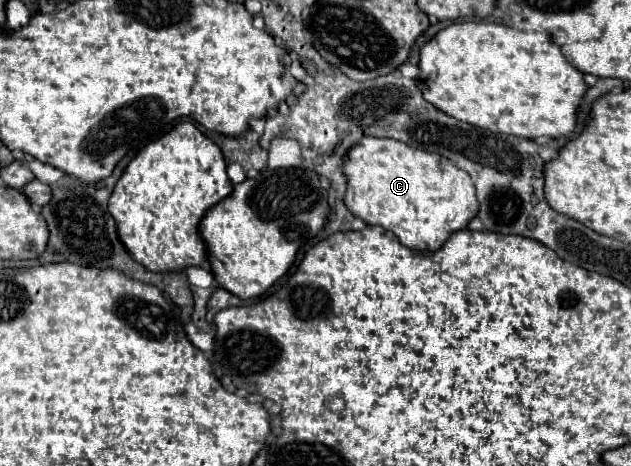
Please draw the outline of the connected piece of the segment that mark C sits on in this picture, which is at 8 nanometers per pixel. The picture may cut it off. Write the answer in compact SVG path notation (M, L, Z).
M362 137L354 147L348 149L342 165L346 177L344 203L354 217L360 217L368 225L380 225L392 231L398 241L414 251L438 249L454 231L466 229L468 221L478 213L476 189L466 171L458 169L450 159L408 147L396 139Z

